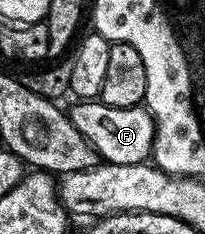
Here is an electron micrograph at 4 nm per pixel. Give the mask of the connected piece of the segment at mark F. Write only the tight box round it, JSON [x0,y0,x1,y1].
[69,100,155,164]

